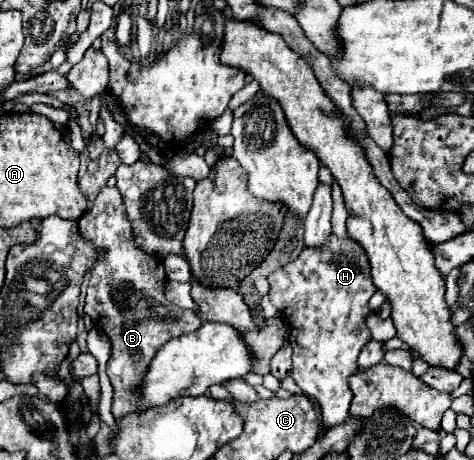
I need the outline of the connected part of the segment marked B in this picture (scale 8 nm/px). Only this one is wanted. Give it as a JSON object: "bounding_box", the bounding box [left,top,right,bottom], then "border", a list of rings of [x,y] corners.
{"bounding_box":[80,186,202,418],"border":[[[104,186],[100,190],[90,212],[80,218],[80,234],[84,240],[94,244],[98,254],[96,264],[90,268],[84,312],[94,320],[94,326],[110,338],[112,356],[108,360],[106,374],[114,386],[112,414],[114,418],[122,418],[130,412],[144,410],[144,406],[138,406],[134,386],[144,378],[154,352],[170,338],[198,330],[202,320],[192,310],[170,308],[170,302],[164,298],[164,266],[158,258],[134,244],[132,226],[116,188]]]}

